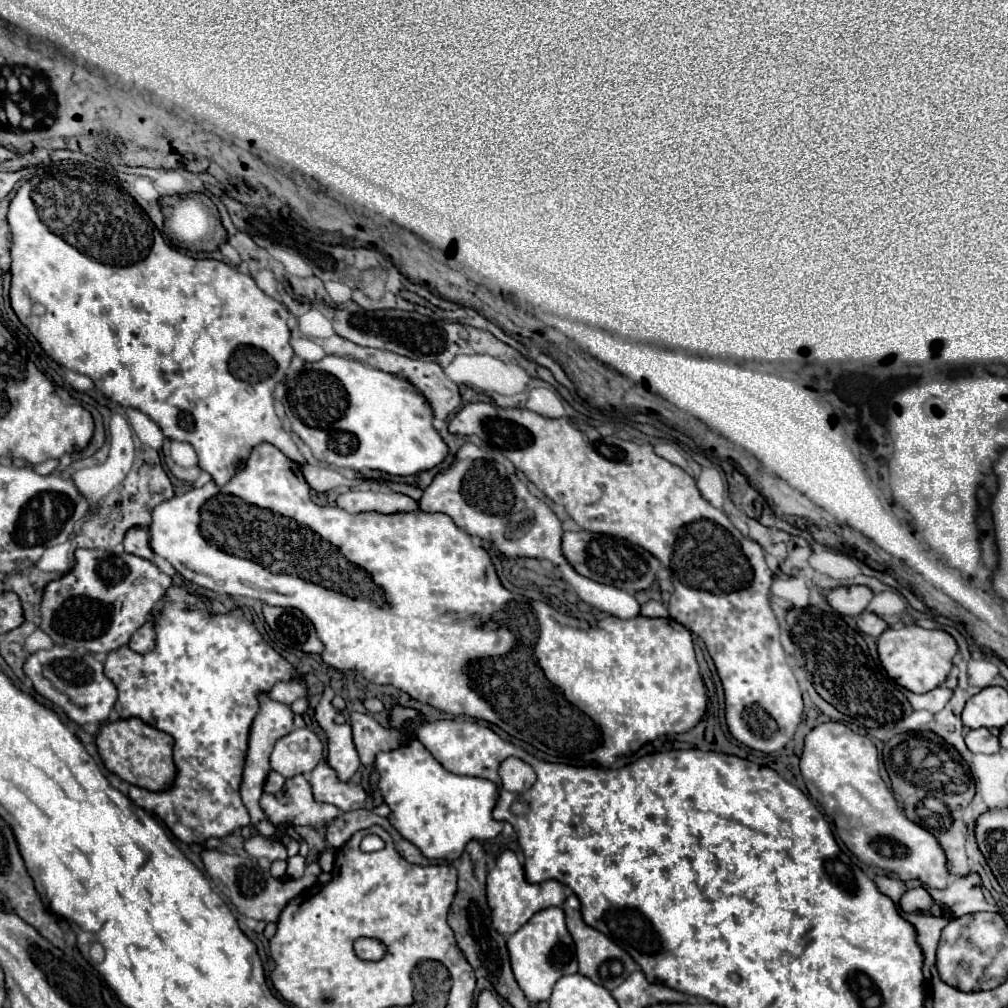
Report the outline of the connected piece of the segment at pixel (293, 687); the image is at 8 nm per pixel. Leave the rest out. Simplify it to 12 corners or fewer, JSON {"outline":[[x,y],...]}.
{"outline":[[303,680],[277,682],[269,696],[291,704],[299,696],[309,696]]}

